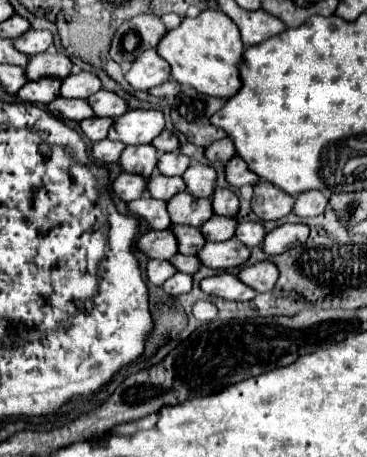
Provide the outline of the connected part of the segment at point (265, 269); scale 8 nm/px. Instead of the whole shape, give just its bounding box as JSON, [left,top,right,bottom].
[238,261,280,293]

